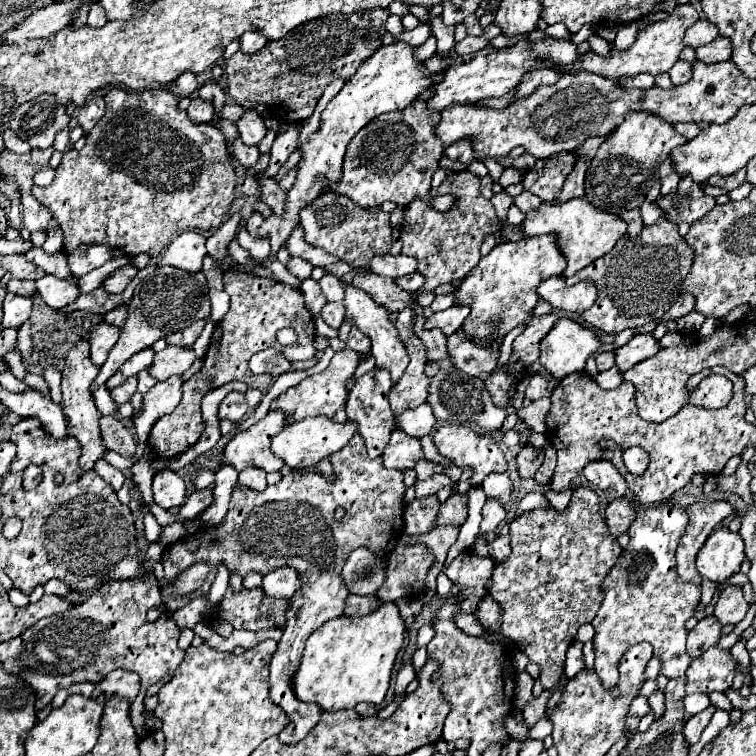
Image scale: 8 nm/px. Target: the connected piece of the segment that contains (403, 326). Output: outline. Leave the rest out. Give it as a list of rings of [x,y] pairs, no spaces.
[[[407,307],[405,311],[399,313],[395,327],[399,333],[399,339],[403,341],[407,355],[409,355],[409,365],[403,373],[403,377],[393,385],[389,393],[391,409],[395,415],[403,413],[405,409],[415,409],[423,403],[427,403],[429,397],[429,377],[425,375],[427,367],[427,351],[421,339],[413,333],[413,309]]]

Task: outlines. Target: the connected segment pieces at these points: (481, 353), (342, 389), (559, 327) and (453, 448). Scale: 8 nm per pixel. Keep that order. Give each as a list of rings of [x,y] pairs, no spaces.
[[[463,329],[455,331],[453,335],[447,337],[447,347],[449,347],[449,359],[455,367],[459,367],[463,373],[477,377],[477,379],[487,379],[491,369],[497,365],[497,357],[493,351],[485,347],[473,345]]]
[[[341,349],[333,355],[329,367],[317,375],[309,375],[305,377],[299,385],[289,387],[285,393],[281,393],[273,403],[271,409],[283,409],[291,421],[299,421],[305,417],[317,417],[317,415],[325,415],[329,419],[335,417],[335,413],[339,409],[345,407],[347,403],[347,383],[355,377],[355,369],[359,365],[359,353],[351,351],[351,349]]]
[[[559,319],[541,341],[541,365],[557,379],[569,373],[583,371],[585,361],[601,347],[601,339],[587,327]]]
[[[443,425],[435,431],[433,441],[443,457],[453,459],[459,467],[473,467],[471,485],[479,485],[493,471],[507,471],[505,455],[491,435],[477,435],[463,425]]]

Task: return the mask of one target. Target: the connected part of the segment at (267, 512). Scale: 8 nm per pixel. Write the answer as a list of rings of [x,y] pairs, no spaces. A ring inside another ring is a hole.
[[[355,435],[341,451],[333,453],[329,457],[331,467],[333,467],[333,479],[327,479],[321,473],[315,471],[291,471],[289,475],[285,475],[277,485],[269,485],[265,491],[253,491],[249,487],[241,487],[235,485],[233,493],[231,493],[231,503],[229,503],[229,511],[225,515],[225,521],[215,525],[215,527],[205,527],[199,531],[199,539],[201,545],[197,551],[189,551],[187,549],[187,541],[189,537],[183,537],[175,543],[171,543],[165,553],[161,555],[161,563],[165,569],[165,579],[171,581],[177,577],[179,571],[183,571],[187,565],[195,563],[195,561],[207,561],[209,563],[209,577],[205,579],[205,595],[209,593],[209,587],[217,575],[217,567],[219,563],[223,563],[229,573],[237,573],[241,577],[245,577],[249,571],[257,571],[257,573],[265,576],[277,567],[293,567],[299,571],[299,575],[305,579],[305,587],[302,589],[302,598],[295,597],[291,599],[291,607],[287,610],[285,617],[286,624],[283,629],[283,637],[279,641],[277,653],[271,659],[271,693],[269,697],[273,701],[279,701],[279,707],[283,707],[283,711],[289,715],[291,725],[285,727],[285,731],[281,731],[277,737],[281,743],[291,745],[291,743],[299,743],[301,739],[305,739],[305,735],[317,725],[319,715],[321,715],[321,707],[317,707],[315,703],[303,703],[297,699],[295,691],[293,691],[293,675],[297,673],[299,665],[301,665],[301,657],[303,657],[303,647],[305,647],[305,639],[309,637],[309,633],[313,633],[317,627],[321,627],[325,621],[343,615],[345,609],[345,597],[349,595],[343,577],[341,577],[341,569],[345,565],[345,559],[349,557],[349,553],[357,547],[369,547],[373,553],[379,555],[387,555],[389,551],[393,551],[393,547],[397,545],[397,541],[403,535],[403,511],[405,511],[405,483],[403,483],[403,473],[399,469],[385,469],[383,459],[369,459],[367,451],[365,451],[365,443],[361,439],[361,435]],[[337,507],[345,509],[345,517],[341,521],[333,519],[333,511]]]

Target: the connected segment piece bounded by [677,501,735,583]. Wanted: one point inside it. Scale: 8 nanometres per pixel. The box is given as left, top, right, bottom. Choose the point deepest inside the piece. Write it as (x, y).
(703, 517)

